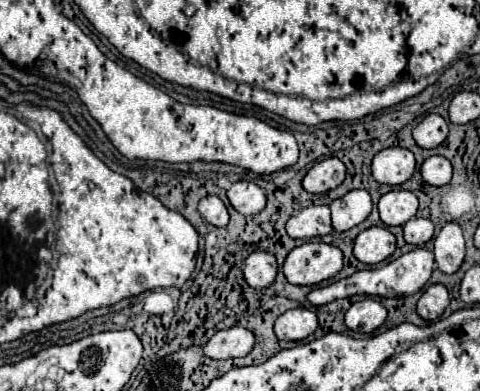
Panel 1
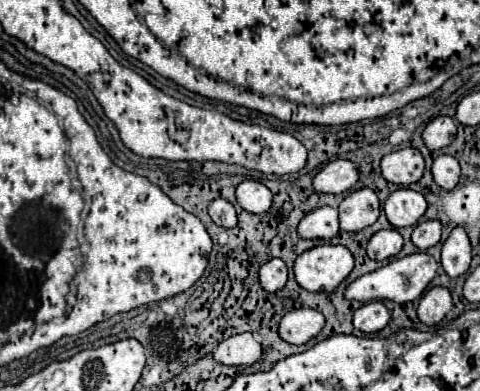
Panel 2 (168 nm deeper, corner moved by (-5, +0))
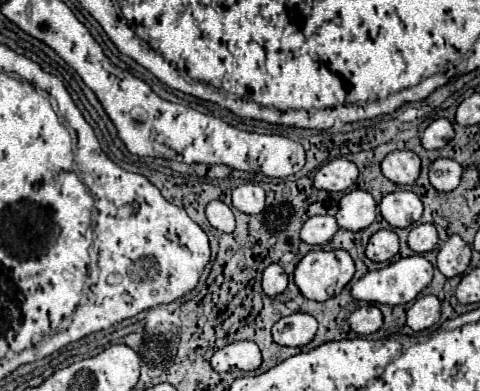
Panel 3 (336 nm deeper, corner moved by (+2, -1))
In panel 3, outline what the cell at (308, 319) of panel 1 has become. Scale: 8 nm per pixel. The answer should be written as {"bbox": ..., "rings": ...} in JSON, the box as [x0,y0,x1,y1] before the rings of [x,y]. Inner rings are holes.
{"bbox":[272,312,318,346],"rings":[[[296,312],[280,318],[272,328],[272,336],[280,346],[304,346],[314,338],[316,328],[318,324],[314,316]]]}

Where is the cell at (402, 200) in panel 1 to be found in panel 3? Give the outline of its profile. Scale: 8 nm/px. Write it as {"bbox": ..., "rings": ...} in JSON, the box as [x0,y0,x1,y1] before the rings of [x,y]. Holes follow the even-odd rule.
{"bbox":[378,190,422,228],"rings":[[[404,190],[386,194],[382,202],[378,204],[378,208],[380,208],[382,218],[390,226],[398,226],[398,228],[412,226],[422,216],[420,198],[414,192],[404,192]]]}

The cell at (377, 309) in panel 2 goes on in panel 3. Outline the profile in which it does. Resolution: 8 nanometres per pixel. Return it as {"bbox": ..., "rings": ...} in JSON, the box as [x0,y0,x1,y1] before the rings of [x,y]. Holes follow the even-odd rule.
{"bbox":[348,304,382,336],"rings":[[[372,304],[370,306],[362,306],[362,308],[358,308],[358,310],[354,310],[350,314],[348,324],[356,334],[368,336],[368,334],[376,332],[382,326],[382,312]]]}

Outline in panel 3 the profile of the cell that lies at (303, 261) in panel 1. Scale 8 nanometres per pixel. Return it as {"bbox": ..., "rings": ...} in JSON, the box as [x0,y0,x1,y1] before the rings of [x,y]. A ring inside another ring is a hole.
{"bbox":[294,250,354,300],"rings":[[[310,250],[294,270],[294,282],[308,300],[328,300],[342,292],[354,276],[354,262],[346,250]]]}

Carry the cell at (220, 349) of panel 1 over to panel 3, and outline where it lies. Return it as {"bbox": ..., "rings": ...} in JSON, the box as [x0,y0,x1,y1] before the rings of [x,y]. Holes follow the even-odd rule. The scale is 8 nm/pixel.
{"bbox":[210,340,262,372],"rings":[[[250,340],[226,344],[224,348],[216,350],[210,360],[216,372],[232,372],[232,370],[250,372],[250,370],[256,370],[260,362],[262,362],[260,348],[256,346],[256,342],[250,342]]]}

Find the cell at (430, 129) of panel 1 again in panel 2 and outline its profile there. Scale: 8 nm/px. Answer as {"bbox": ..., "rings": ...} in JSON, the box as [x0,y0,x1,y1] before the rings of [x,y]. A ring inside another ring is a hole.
{"bbox":[423,117,457,151],"rings":[[[437,117],[425,127],[423,141],[429,151],[437,151],[447,147],[455,139],[455,133],[457,133],[457,127],[451,117]]]}

